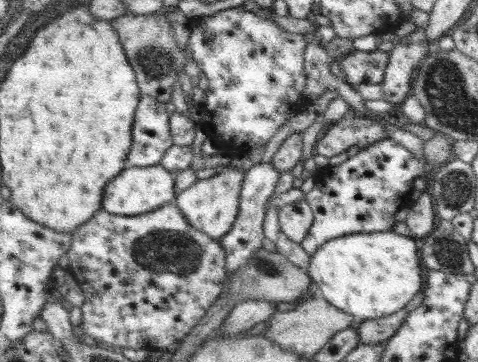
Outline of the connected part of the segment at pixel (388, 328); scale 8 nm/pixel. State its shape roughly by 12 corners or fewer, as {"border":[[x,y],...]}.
{"border":[[404,308],[363,319],[360,344],[384,344],[399,330]]}

